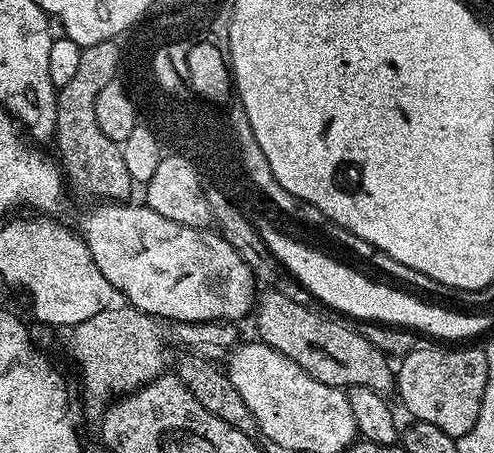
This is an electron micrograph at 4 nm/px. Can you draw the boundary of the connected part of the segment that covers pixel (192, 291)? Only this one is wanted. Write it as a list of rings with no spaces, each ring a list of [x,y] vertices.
[[[106,201],[104,204],[97,204],[94,210],[89,210],[81,218],[81,228],[79,235],[85,242],[87,248],[90,249],[91,256],[94,257],[95,266],[99,272],[105,277],[106,283],[114,291],[122,290],[125,293],[124,301],[128,305],[134,306],[137,310],[142,310],[145,314],[155,314],[159,318],[168,320],[169,322],[231,322],[240,323],[240,318],[245,318],[254,313],[255,303],[259,297],[259,283],[253,277],[252,268],[245,263],[243,256],[239,256],[239,252],[235,252],[235,248],[231,248],[231,244],[227,244],[227,240],[221,237],[220,233],[213,228],[202,228],[200,226],[188,226],[187,224],[179,224],[175,220],[167,220],[167,216],[159,216],[159,212],[155,212],[147,204],[141,206],[127,206],[124,201]]]

